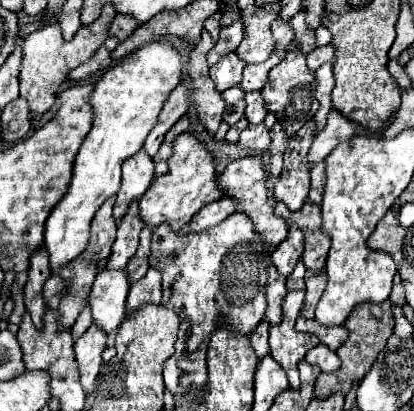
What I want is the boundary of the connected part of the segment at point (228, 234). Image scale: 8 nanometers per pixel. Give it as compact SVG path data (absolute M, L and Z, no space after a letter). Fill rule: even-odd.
M234 212L226 220L222 220L216 228L208 232L200 232L196 236L178 234L170 228L170 224L160 224L152 230L152 252L150 266L160 270L162 274L162 304L172 308L180 318L180 332L176 340L176 352L164 362L164 384L172 394L198 394L206 384L206 348L210 342L210 334L214 332L220 318L232 324L238 332L250 334L256 324L264 318L266 296L264 286L268 282L268 252L266 244L256 236L252 228L252 220L244 216L244 212Z

